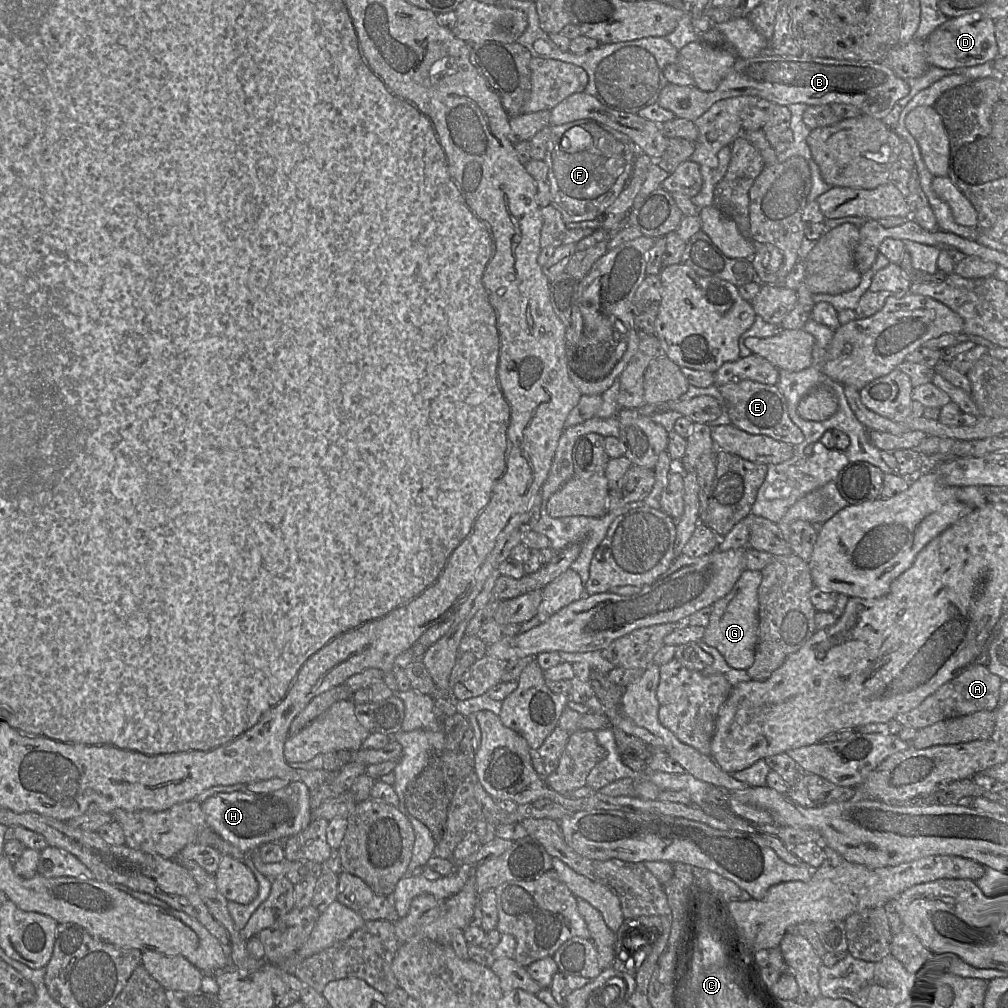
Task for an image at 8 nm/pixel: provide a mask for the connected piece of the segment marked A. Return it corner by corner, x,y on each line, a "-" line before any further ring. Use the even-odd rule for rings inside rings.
974,663
957,677
942,685
918,707
898,715
895,720
903,727
919,730
943,720
966,716
981,710
994,711
999,706
1002,681
998,675
990,672
986,664

